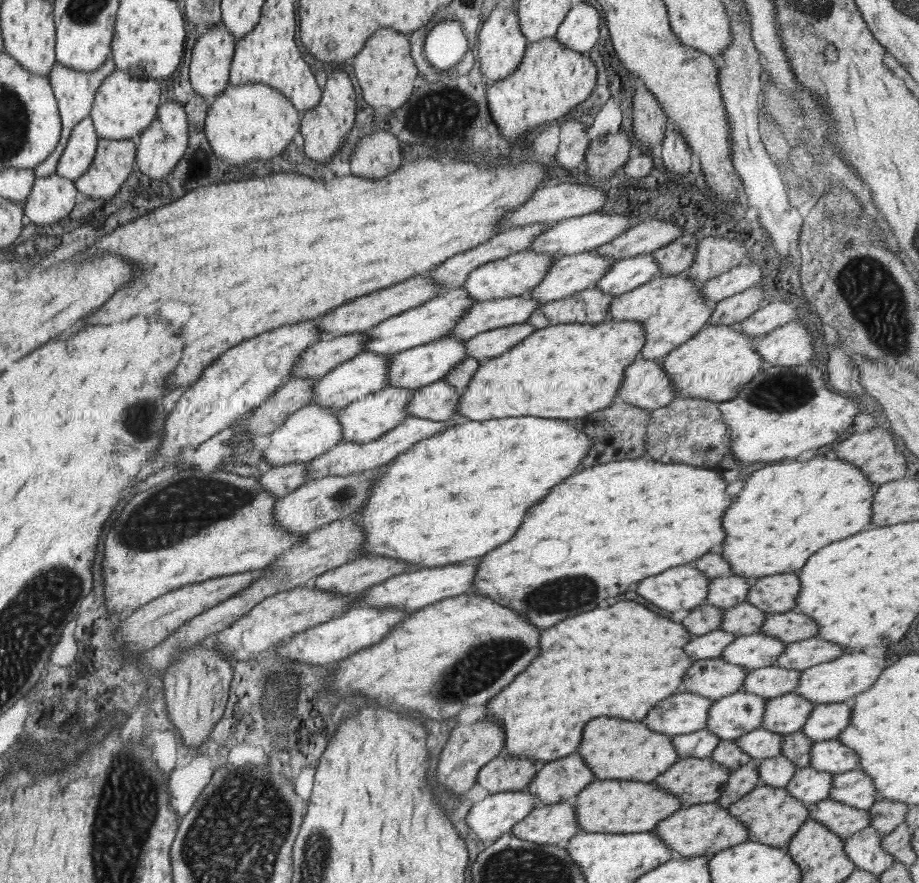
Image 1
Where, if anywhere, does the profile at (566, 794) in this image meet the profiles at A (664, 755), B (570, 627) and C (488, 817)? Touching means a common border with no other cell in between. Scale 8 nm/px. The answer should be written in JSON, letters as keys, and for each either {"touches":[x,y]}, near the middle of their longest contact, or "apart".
{"A":{"touches":[585,764]},"B":{"touches":[557,758]},"C":{"touches":[533,795]}}

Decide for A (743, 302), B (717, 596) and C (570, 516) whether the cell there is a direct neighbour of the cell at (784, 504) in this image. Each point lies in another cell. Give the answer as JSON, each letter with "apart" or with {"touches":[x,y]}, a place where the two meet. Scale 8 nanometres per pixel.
{"A":"apart","B":{"touches":[738,575]},"C":{"touches":[720,523]}}

